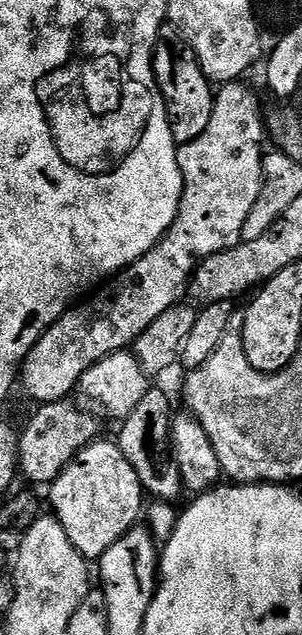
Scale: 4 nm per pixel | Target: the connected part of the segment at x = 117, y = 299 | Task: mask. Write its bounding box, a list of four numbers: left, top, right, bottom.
[19,81,267,404]

